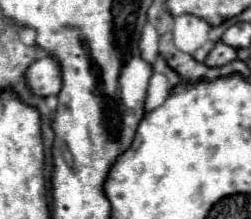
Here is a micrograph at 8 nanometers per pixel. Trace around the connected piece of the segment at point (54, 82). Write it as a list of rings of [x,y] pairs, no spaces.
[[[53,56],[33,62],[27,70],[27,84],[37,96],[51,96],[61,92],[61,68]]]

